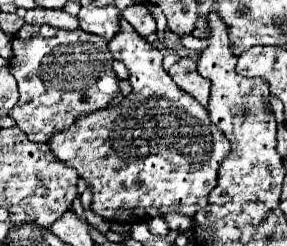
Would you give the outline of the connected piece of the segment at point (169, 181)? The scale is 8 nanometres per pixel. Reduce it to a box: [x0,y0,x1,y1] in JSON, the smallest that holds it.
[47,17,229,225]

